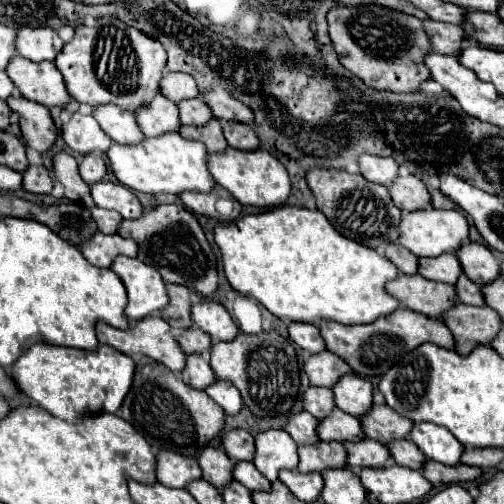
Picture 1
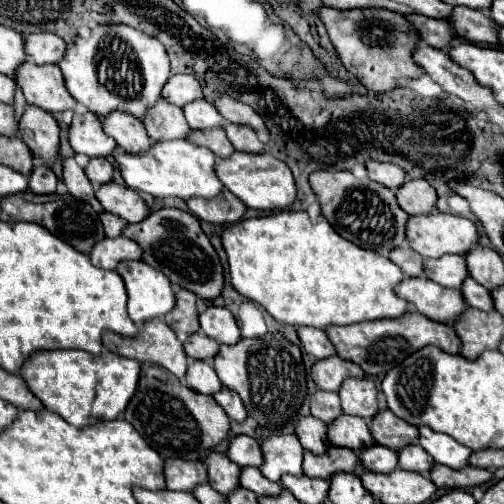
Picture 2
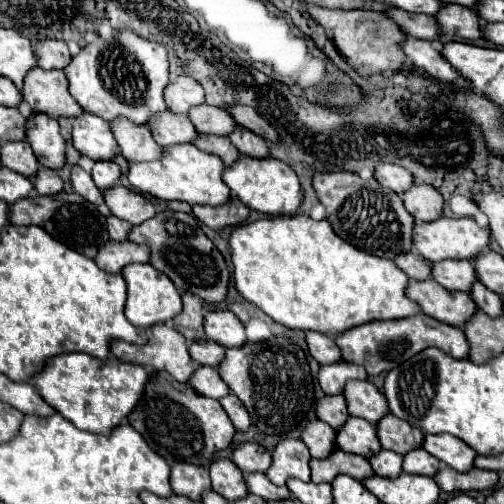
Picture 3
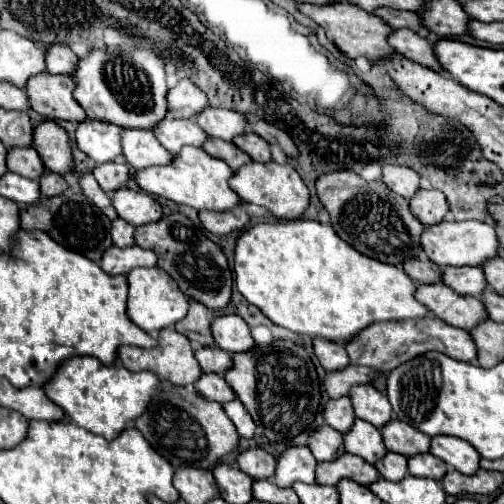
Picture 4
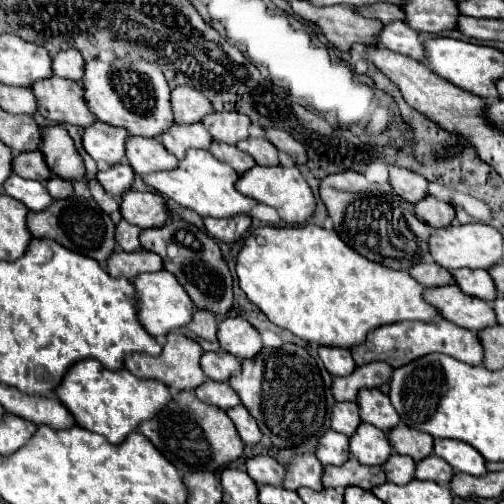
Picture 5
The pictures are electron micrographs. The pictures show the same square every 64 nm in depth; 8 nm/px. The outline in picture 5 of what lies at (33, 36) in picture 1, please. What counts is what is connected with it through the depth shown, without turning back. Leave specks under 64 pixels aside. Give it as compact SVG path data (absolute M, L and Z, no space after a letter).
M74 48L54 52L52 54L52 72L54 72L54 76L70 78L70 80L78 82L84 74L84 58Z

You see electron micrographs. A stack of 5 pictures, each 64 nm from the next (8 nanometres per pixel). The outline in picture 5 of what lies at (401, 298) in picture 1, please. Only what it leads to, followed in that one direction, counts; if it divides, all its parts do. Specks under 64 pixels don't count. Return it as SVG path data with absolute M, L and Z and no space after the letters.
M454 284L426 288L424 300L432 304L442 318L472 332L480 332L482 328L496 324L494 308L486 300L466 296Z

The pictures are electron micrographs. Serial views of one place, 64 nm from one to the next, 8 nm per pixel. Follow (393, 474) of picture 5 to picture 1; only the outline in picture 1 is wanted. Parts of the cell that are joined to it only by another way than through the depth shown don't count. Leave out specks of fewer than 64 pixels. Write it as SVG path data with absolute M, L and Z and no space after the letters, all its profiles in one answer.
M364 438L358 442L344 442L348 452L348 466L354 468L384 468L392 462L390 452L384 444Z

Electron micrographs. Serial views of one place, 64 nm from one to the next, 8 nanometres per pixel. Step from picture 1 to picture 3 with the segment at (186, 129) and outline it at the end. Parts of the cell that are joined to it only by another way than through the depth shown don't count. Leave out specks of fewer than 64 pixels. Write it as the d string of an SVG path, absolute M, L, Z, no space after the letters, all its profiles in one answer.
M200 134L196 138L196 144L200 150L210 152L220 156L220 160L224 164L234 164L240 156L240 152L234 148L234 144L228 140L228 136L208 136L208 134Z

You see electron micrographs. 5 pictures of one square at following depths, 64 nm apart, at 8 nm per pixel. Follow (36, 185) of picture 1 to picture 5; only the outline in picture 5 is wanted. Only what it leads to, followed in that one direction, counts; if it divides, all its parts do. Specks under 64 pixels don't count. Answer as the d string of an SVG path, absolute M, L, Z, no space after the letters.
M52 176L52 178L46 182L46 186L48 186L48 194L54 196L54 198L68 198L68 196L74 194L72 184L70 184L68 180L60 178L60 176Z

